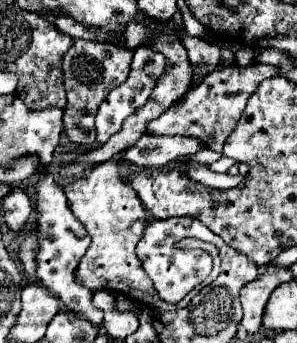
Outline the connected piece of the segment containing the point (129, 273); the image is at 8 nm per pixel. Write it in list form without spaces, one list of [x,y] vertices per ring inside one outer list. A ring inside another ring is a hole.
[[[108,160],[104,164],[94,166],[88,172],[88,178],[82,176],[80,180],[74,180],[64,186],[64,194],[68,198],[68,206],[74,212],[74,216],[86,226],[92,242],[88,252],[78,262],[78,268],[74,272],[74,278],[80,286],[96,290],[110,290],[110,292],[122,292],[130,296],[132,300],[138,300],[148,306],[160,306],[170,308],[166,302],[162,302],[152,286],[152,280],[142,270],[134,248],[140,240],[140,234],[144,232],[144,226],[148,222],[148,214],[138,198],[138,194],[132,190],[130,184],[124,182],[120,174],[120,166],[114,160]]]

